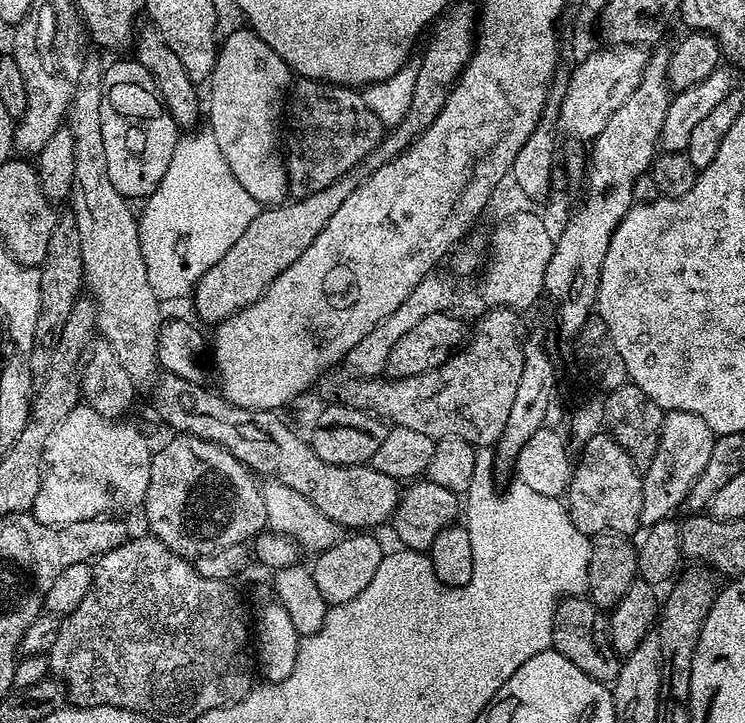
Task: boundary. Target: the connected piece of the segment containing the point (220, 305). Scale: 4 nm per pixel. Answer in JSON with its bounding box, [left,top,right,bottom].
[194,4,477,326]

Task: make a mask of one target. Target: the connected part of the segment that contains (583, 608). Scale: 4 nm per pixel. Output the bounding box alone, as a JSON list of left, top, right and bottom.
[552,598,622,682]

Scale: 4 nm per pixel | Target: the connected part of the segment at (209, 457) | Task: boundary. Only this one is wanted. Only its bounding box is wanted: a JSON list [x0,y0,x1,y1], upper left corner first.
[142,434,266,558]

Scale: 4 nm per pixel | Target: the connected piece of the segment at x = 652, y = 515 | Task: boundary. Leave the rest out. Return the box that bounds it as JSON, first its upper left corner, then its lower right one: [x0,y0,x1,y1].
[640,412,714,526]

